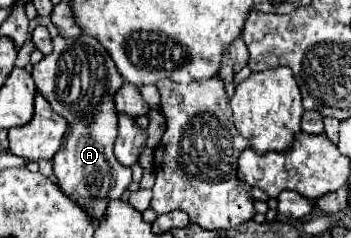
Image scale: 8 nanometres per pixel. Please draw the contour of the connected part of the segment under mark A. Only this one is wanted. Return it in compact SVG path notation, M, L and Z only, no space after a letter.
M80 34L74 38L56 36L54 50L44 56L32 70L38 92L50 106L68 120L66 138L52 158L58 186L68 198L86 210L92 222L100 220L110 200L122 196L132 182L132 170L118 164L112 152L116 140L116 108L114 92L124 84L114 60L106 48L92 36Z

